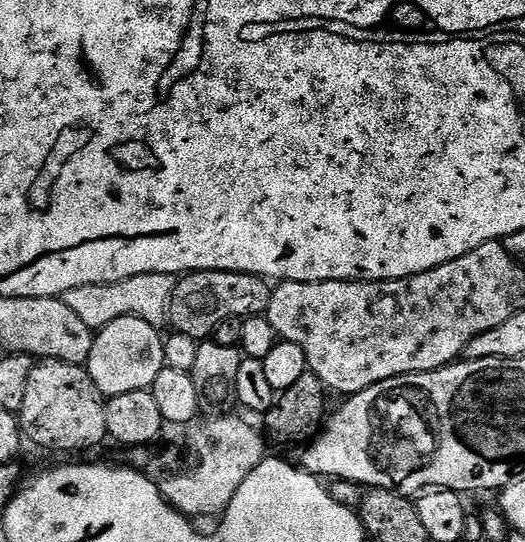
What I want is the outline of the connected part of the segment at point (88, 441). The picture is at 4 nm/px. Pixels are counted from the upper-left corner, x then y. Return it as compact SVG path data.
M41 360L27 379L27 392L19 412L21 433L49 450L85 450L107 438L106 399L95 388L88 369L66 362Z

